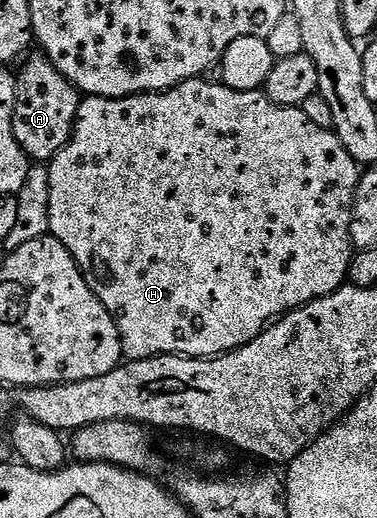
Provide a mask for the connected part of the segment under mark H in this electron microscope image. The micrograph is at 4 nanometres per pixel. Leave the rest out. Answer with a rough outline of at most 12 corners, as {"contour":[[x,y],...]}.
{"contour":[[193,78],[83,97],[49,233],[130,360],[339,290],[360,167]]}

